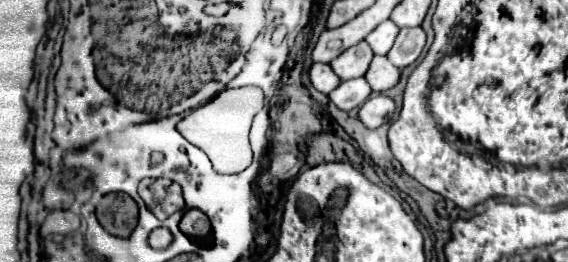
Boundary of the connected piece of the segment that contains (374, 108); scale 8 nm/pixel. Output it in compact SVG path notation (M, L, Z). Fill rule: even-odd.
M376 95L376 97L370 97L360 107L360 119L366 127L376 129L376 127L384 125L386 121L390 121L394 117L394 111L396 111L396 103L390 97Z

